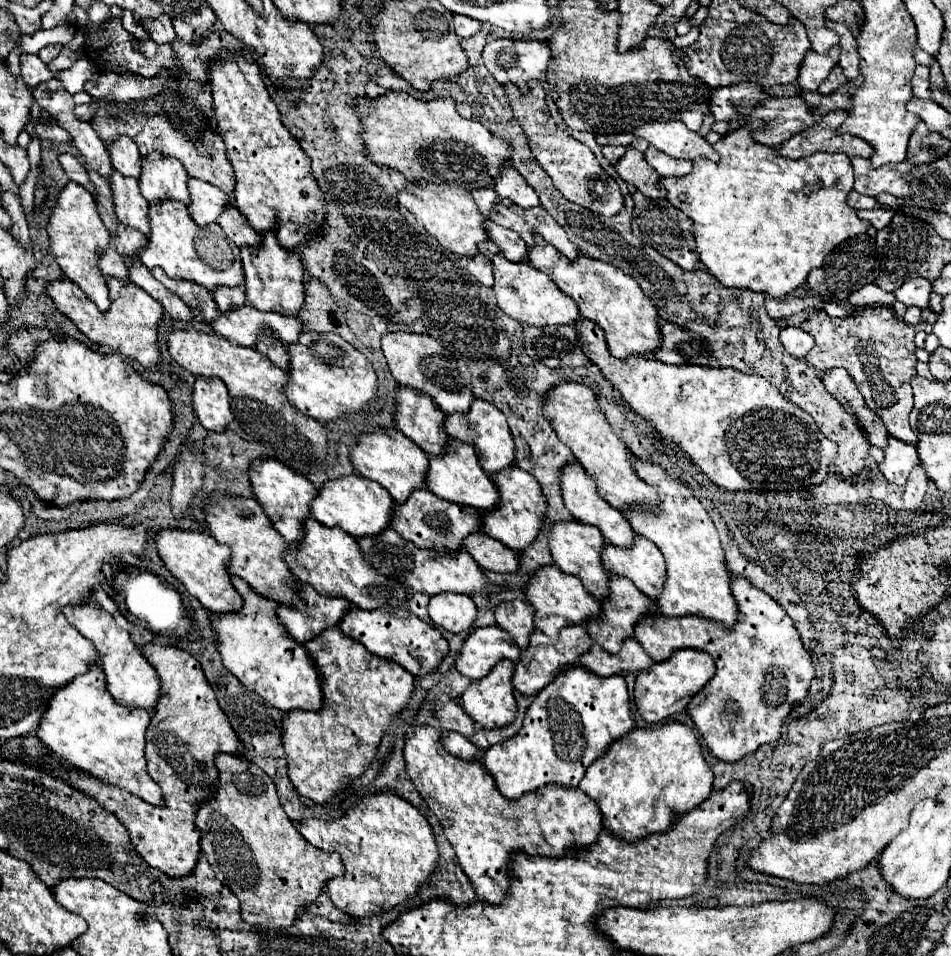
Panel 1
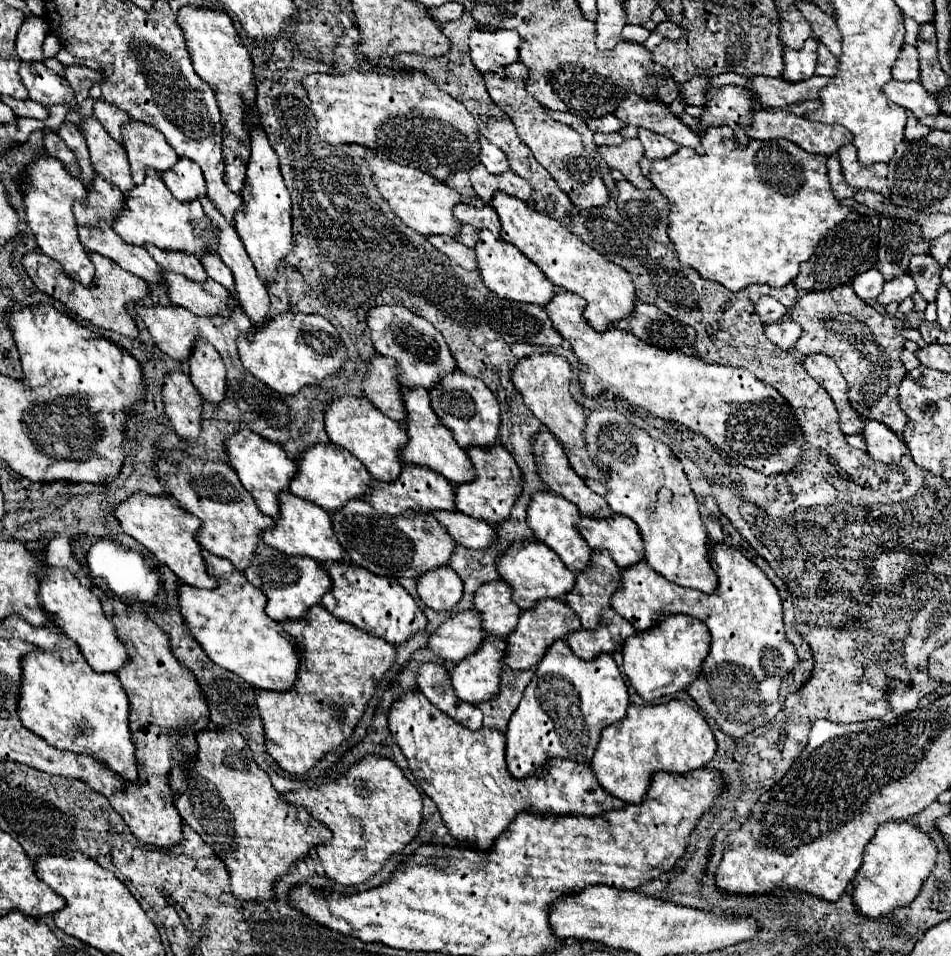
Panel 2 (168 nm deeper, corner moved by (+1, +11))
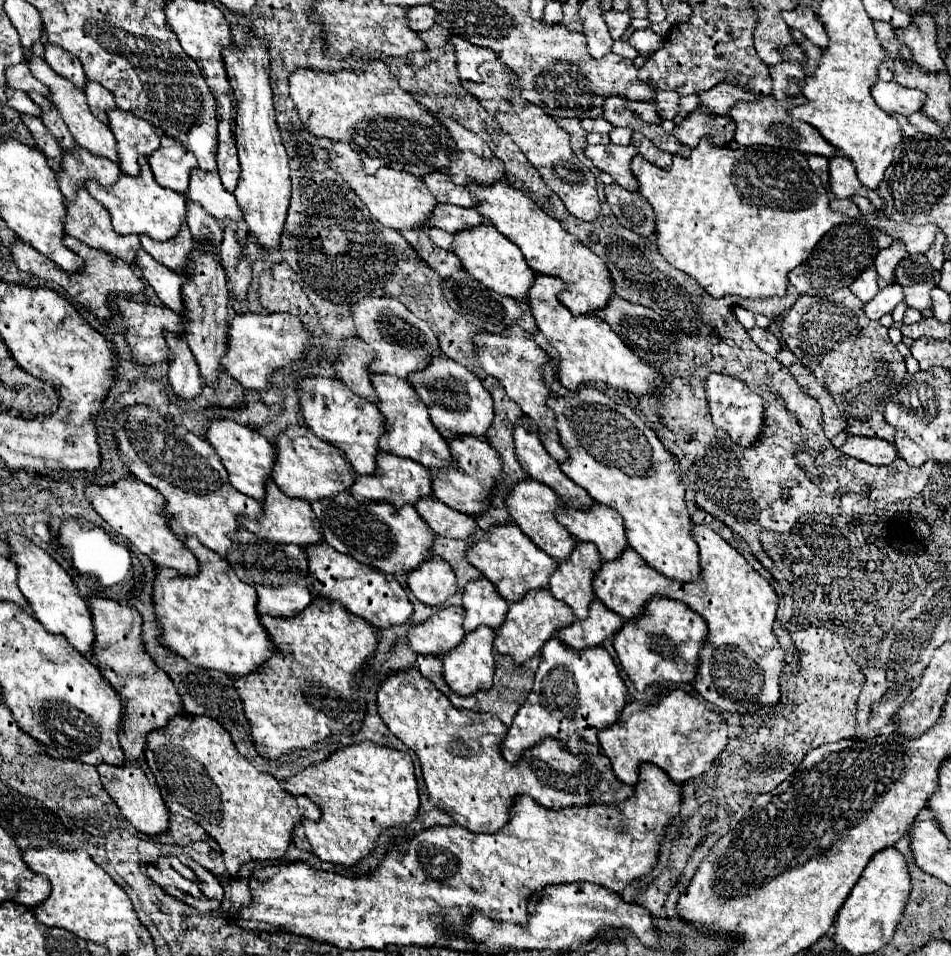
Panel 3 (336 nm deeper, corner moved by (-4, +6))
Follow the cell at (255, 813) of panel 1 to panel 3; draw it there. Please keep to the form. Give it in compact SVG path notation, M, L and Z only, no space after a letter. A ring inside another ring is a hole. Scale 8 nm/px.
M175 716L165 728L153 730L147 738L145 758L153 770L165 804L171 814L185 816L197 822L221 848L227 872L231 880L237 880L239 870L249 860L279 860L289 850L293 840L293 830L297 824L303 824L305 818L317 822L321 812L305 796L285 794L279 780L271 774L259 772L253 768L235 748L231 734L213 718L197 716Z

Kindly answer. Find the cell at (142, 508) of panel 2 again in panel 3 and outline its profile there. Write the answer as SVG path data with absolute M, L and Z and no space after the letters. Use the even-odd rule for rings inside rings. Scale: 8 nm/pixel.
M119 480L113 486L87 486L87 498L91 500L95 512L121 536L125 536L139 552L149 556L157 566L173 568L183 576L195 576L199 572L199 562L189 548L171 530L171 518L163 514L165 498L141 480Z

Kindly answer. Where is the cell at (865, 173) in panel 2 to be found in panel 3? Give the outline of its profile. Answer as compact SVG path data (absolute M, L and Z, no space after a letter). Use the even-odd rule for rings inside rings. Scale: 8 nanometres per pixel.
M833 156L829 160L829 174L831 174L831 192L835 194L835 198L851 198L855 194L861 194L869 198L873 206L879 206L879 208L885 206L885 200L879 196L877 190L869 190L861 186L851 158Z

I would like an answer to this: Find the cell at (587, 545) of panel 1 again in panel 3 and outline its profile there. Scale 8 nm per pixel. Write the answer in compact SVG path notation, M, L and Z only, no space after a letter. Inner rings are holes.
M523 480L523 482L519 482L519 484L511 490L511 494L509 494L509 498L507 498L509 514L513 516L513 520L515 520L517 526L521 528L521 532L523 532L525 536L529 536L529 538L531 538L543 552L547 552L551 558L567 560L567 558L573 554L577 542L575 542L575 538L567 532L567 528L565 528L563 524L559 524L557 518L555 518L555 510L559 508L559 504L561 504L559 496L557 496L553 490L549 490L549 486L545 486L545 484L537 482L537 480Z

